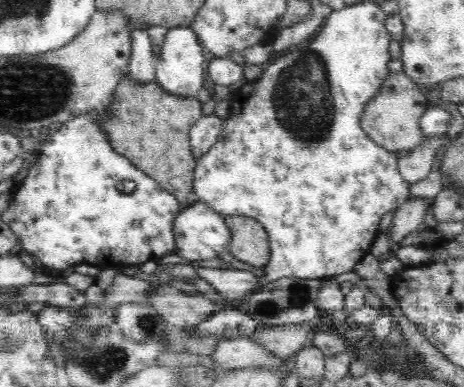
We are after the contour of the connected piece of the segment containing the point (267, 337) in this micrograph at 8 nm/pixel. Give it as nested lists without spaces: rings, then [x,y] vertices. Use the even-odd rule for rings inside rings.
[[[308,323],[272,327],[261,325],[261,328],[253,330],[253,334],[247,334],[245,337],[275,353],[277,359],[281,357],[281,360],[284,360],[304,349],[311,339],[311,333]]]

